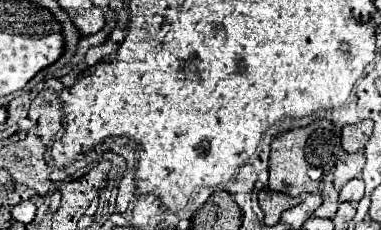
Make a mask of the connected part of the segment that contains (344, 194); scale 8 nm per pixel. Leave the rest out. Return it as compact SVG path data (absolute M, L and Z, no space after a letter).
M355 178L355 180L351 180L349 184L345 184L341 190L339 190L339 196L341 196L341 200L343 202L353 202L353 204L357 204L361 198L363 198L363 194L365 194L365 182L361 180L361 178Z

